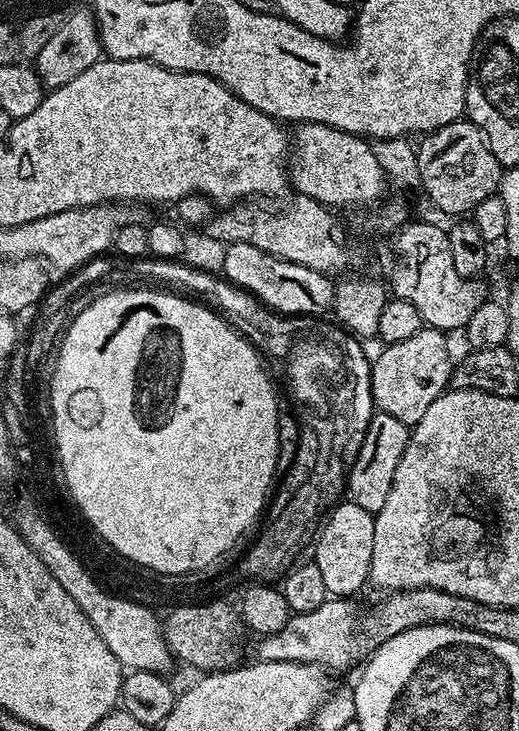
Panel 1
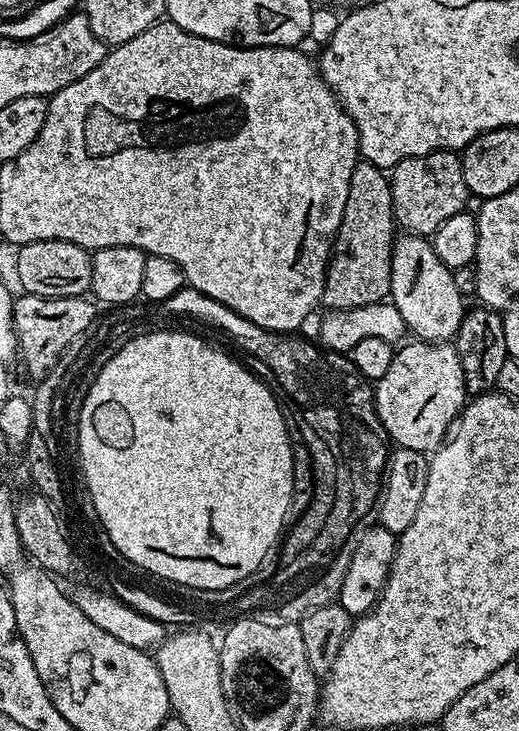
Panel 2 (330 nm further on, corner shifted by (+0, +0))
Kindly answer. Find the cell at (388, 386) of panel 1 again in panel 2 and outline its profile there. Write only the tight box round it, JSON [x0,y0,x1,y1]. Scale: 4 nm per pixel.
[375,339,466,454]

